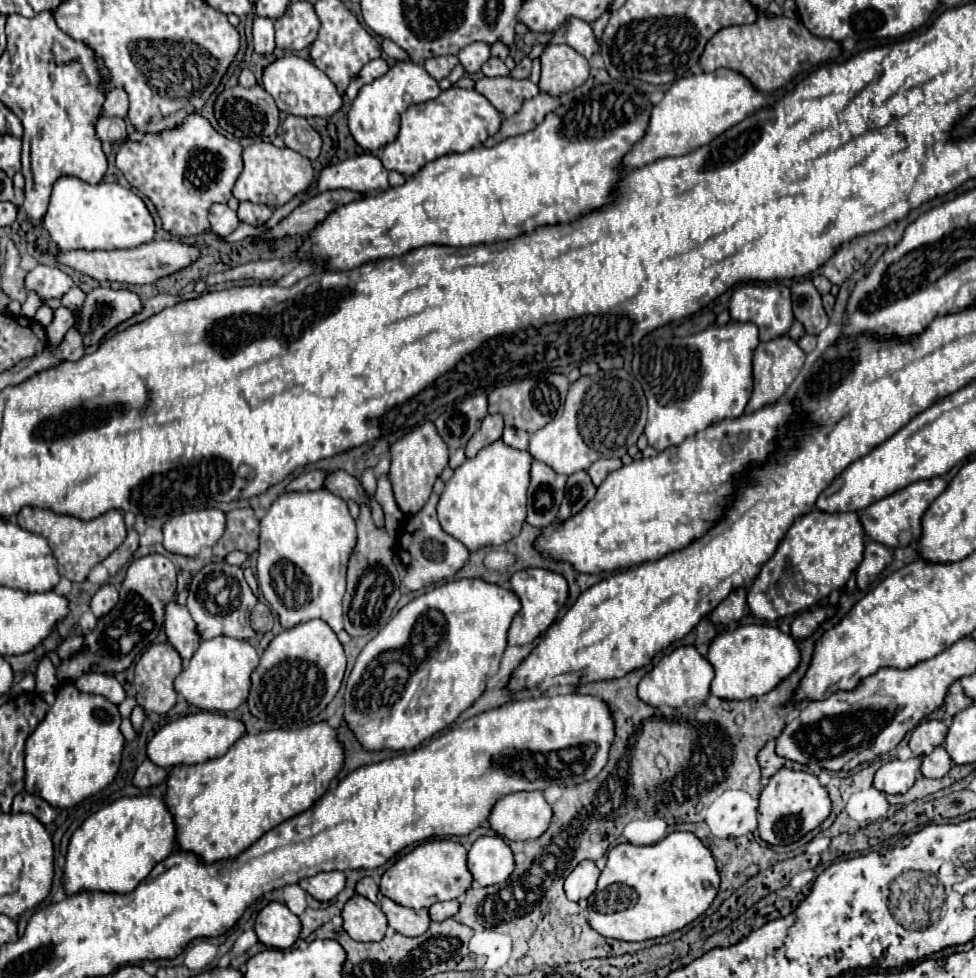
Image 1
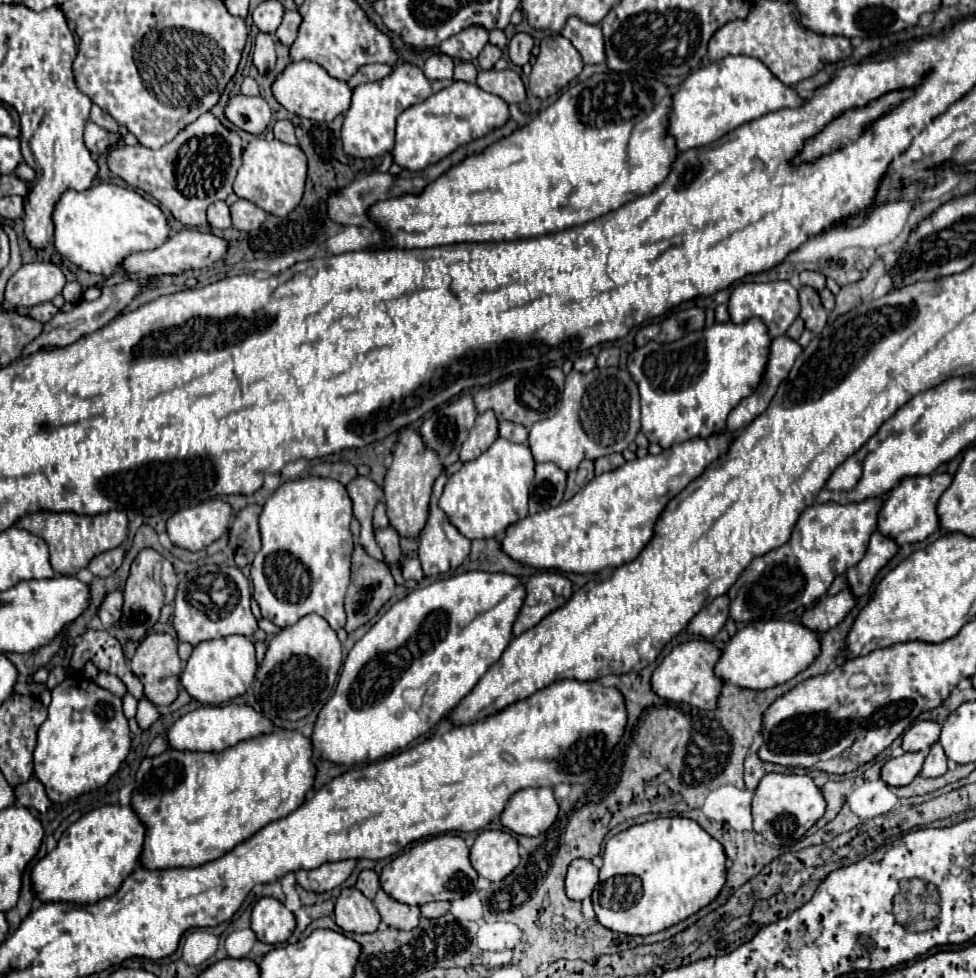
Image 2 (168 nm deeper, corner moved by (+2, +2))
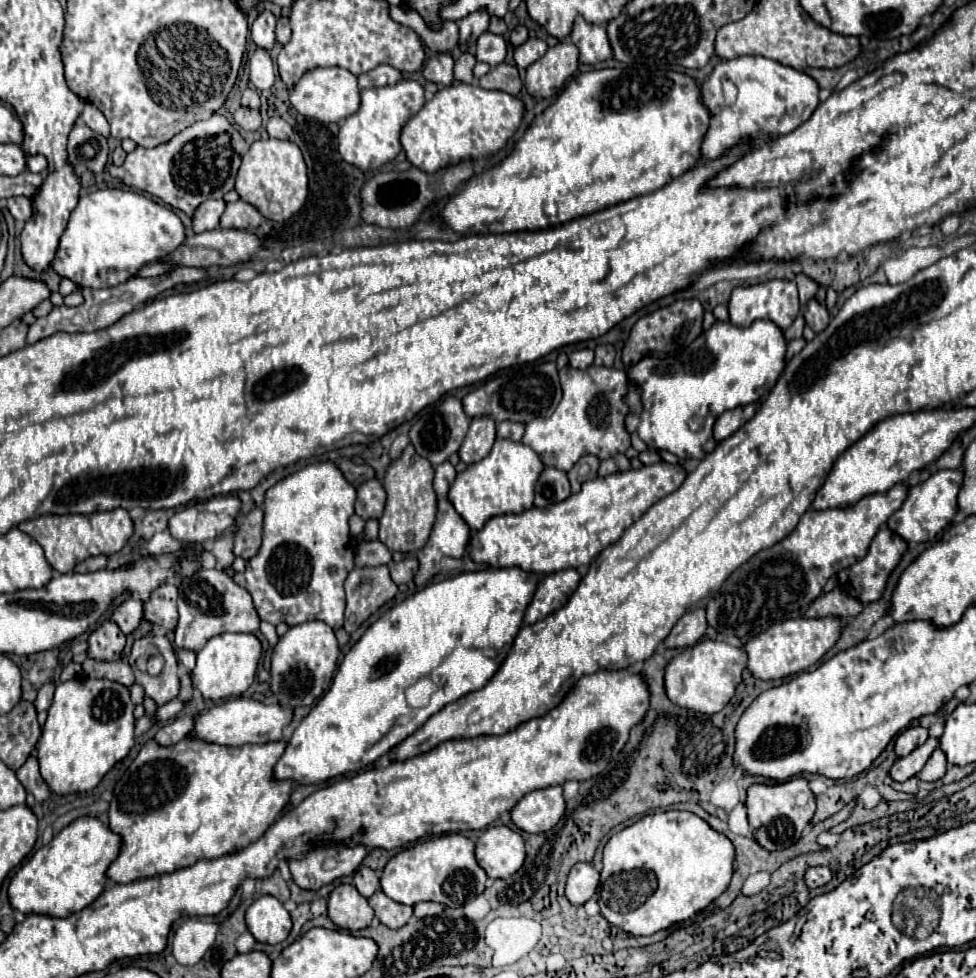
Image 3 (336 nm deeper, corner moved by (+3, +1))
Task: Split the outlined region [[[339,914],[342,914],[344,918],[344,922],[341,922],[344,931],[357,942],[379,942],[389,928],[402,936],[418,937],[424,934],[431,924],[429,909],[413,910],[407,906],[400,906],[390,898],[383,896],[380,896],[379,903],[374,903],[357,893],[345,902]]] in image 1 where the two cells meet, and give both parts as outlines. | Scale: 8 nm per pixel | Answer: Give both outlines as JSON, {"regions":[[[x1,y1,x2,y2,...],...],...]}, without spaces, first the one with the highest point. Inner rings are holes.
{"regions":[[[357,893,345,902,339,914,344,918,341,922,344,931,357,942,379,942,389,929,379,903]],[[380,896,379,905,386,916,388,928,406,937,418,937,424,934,431,924,429,909,413,910,400,906,390,898]]]}

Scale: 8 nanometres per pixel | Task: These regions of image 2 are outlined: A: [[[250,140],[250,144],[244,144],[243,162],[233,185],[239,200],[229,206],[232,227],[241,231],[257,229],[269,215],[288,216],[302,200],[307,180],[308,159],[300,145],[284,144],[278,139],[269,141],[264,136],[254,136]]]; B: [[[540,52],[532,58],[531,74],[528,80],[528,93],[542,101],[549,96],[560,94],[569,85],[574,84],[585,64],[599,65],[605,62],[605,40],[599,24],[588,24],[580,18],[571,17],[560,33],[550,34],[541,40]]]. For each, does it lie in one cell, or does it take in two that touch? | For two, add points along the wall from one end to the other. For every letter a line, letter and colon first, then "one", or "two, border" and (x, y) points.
A: two, border (239, 198), (242, 197), (255, 203), (268, 215)
B: two, border (558, 33), (563, 35), (579, 53), (584, 65)

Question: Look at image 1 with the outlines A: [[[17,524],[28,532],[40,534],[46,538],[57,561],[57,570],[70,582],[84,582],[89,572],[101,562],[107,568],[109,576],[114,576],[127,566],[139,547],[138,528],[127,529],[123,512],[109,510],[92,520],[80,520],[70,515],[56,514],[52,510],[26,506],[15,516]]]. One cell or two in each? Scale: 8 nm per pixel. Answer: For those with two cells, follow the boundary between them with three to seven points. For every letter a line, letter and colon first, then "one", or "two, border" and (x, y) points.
A: two, border (127, 529), (124, 539), (101, 562)

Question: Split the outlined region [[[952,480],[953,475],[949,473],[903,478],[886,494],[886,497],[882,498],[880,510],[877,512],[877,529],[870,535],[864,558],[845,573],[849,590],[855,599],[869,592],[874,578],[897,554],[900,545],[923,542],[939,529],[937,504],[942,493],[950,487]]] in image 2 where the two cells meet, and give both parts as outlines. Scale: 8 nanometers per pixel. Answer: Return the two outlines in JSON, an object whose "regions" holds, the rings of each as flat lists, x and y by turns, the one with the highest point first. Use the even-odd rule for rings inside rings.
{"regions":[[[932,473,929,476,913,476,903,478,882,498,880,510,877,512,877,532,894,540,896,545,923,542,939,529,939,518,936,512,942,493,950,487,953,475,949,473]],[[874,531,870,535,864,558,855,566,851,566,845,573,849,590,855,596,855,599,869,592,874,578,897,554,898,549,899,545,896,545,894,540,889,540,886,536,880,535,880,532]]]}

